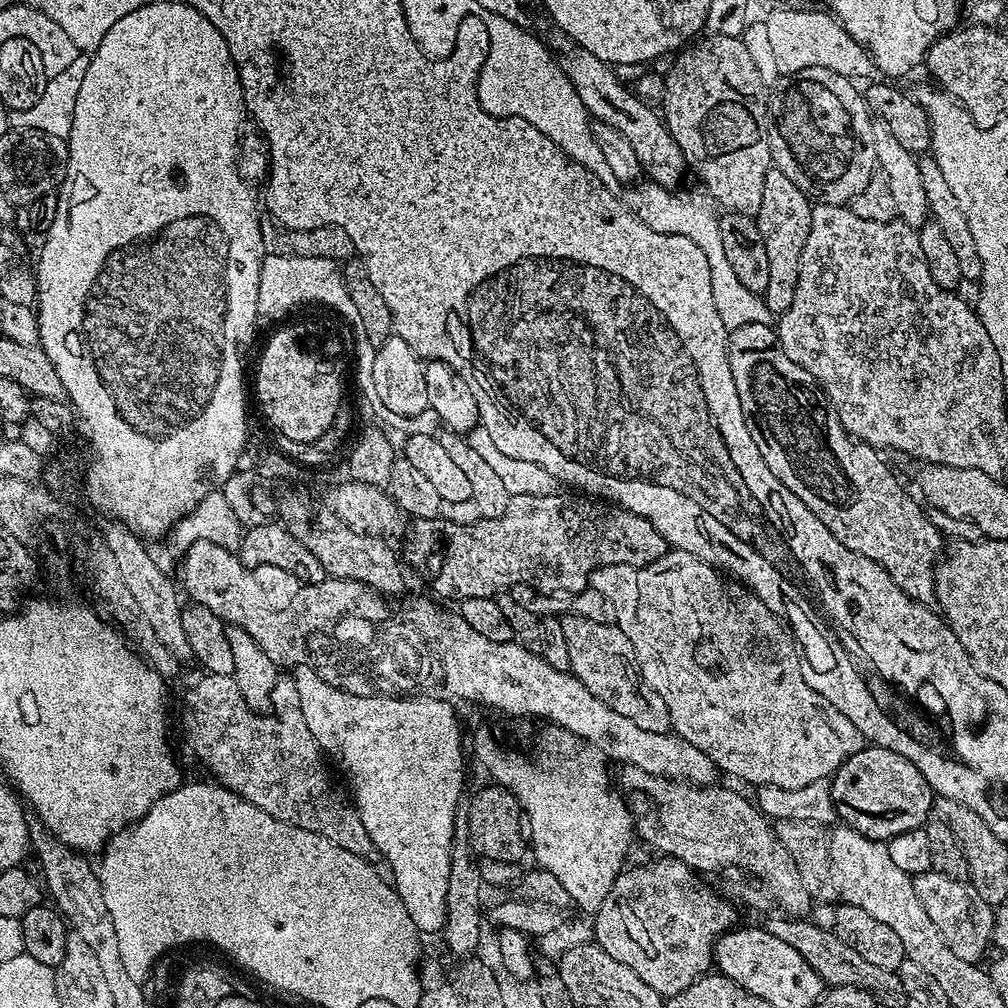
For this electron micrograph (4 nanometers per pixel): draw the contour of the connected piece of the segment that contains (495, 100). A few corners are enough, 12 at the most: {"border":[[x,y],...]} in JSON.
{"border":[[487,13],[476,96],[567,156],[590,116],[528,28]]}

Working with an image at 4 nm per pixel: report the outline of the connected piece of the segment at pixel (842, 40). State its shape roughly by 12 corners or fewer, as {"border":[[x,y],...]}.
{"border":[[776,8],[763,24],[781,77],[872,76],[871,56],[827,11]]}

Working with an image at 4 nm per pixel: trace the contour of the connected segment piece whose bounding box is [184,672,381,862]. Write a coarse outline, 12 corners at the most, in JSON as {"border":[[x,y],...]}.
{"border":[[295,675],[271,714],[235,676],[184,696],[193,754],[266,814],[379,861],[302,718]]}

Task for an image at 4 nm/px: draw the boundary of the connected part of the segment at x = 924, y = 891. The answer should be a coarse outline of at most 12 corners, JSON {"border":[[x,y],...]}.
{"border":[[912,877],[946,946],[983,961],[996,917],[967,880]]}

